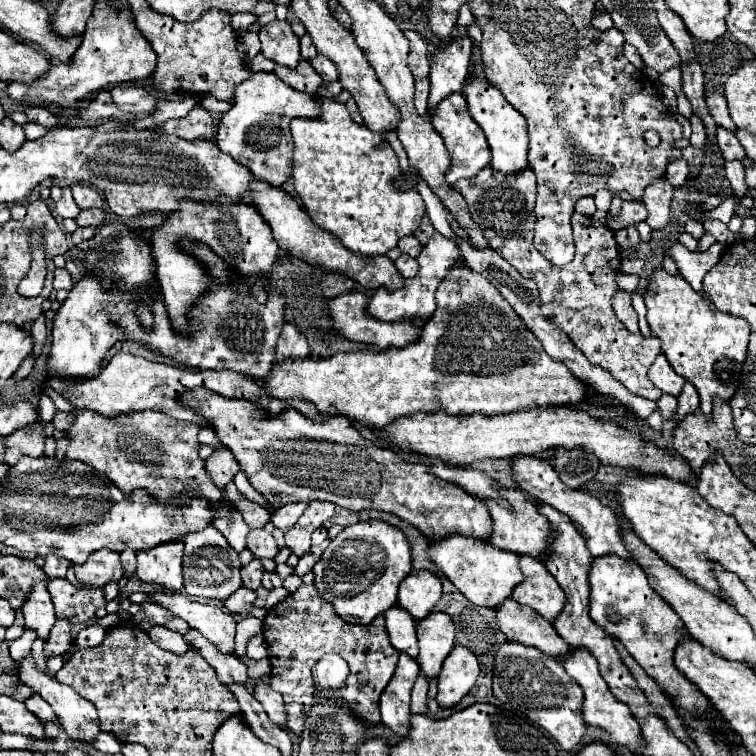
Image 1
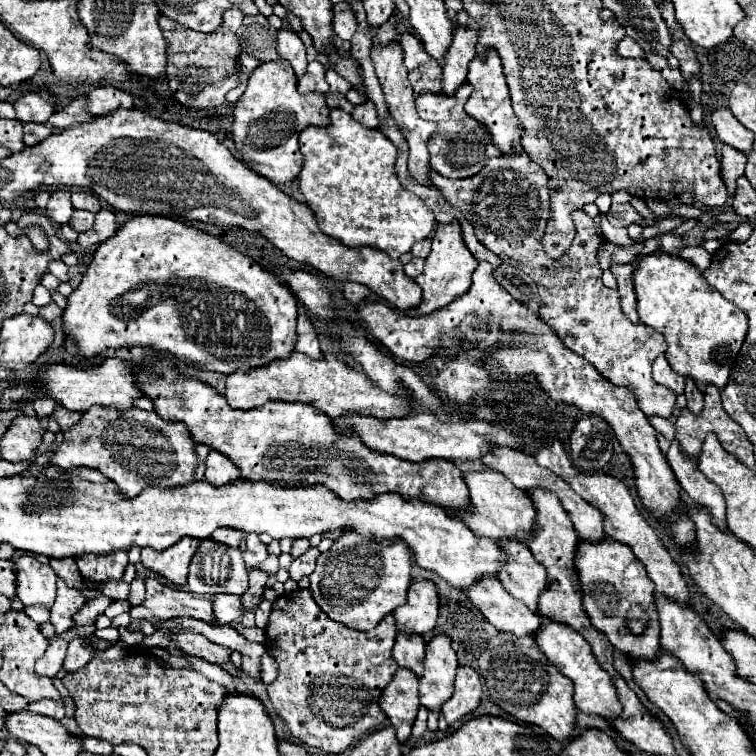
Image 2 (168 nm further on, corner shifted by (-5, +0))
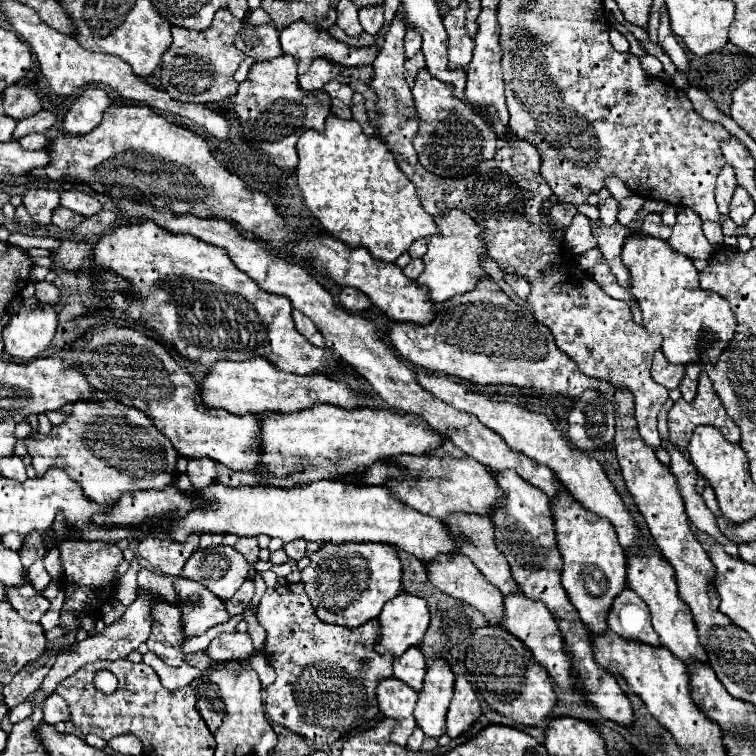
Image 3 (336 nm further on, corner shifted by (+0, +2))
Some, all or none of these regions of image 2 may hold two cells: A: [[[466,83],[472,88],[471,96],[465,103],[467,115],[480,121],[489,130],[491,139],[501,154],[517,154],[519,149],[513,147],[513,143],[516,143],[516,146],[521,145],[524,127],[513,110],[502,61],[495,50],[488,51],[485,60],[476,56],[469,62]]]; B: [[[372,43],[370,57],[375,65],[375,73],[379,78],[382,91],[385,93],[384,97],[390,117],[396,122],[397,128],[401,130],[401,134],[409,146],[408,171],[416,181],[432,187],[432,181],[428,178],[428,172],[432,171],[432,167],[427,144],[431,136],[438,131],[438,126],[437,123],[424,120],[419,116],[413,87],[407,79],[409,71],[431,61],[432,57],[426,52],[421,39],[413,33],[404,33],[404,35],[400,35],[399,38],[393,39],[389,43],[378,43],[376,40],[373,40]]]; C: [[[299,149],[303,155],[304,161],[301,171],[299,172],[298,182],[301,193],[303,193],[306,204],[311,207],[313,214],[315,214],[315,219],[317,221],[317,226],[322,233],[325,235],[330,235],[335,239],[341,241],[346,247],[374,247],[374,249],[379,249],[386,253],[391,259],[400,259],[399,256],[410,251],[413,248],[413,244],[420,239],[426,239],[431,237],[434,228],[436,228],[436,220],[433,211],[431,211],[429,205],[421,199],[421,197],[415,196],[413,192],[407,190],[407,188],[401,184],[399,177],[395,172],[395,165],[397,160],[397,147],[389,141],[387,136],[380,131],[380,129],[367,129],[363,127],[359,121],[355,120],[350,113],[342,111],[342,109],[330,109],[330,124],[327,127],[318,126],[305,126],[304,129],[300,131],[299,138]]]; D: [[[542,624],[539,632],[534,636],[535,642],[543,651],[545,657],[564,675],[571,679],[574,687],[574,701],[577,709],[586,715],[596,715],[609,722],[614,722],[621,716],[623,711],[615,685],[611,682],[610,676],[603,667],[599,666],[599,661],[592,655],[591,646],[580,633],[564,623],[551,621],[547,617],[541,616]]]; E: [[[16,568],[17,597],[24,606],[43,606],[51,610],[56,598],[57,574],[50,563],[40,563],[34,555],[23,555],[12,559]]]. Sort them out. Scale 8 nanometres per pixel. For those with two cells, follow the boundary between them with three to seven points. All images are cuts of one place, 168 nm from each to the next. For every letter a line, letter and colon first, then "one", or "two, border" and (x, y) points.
A: one
B: two, border (399, 37), (404, 66), (408, 71)
C: one
D: one
E: one

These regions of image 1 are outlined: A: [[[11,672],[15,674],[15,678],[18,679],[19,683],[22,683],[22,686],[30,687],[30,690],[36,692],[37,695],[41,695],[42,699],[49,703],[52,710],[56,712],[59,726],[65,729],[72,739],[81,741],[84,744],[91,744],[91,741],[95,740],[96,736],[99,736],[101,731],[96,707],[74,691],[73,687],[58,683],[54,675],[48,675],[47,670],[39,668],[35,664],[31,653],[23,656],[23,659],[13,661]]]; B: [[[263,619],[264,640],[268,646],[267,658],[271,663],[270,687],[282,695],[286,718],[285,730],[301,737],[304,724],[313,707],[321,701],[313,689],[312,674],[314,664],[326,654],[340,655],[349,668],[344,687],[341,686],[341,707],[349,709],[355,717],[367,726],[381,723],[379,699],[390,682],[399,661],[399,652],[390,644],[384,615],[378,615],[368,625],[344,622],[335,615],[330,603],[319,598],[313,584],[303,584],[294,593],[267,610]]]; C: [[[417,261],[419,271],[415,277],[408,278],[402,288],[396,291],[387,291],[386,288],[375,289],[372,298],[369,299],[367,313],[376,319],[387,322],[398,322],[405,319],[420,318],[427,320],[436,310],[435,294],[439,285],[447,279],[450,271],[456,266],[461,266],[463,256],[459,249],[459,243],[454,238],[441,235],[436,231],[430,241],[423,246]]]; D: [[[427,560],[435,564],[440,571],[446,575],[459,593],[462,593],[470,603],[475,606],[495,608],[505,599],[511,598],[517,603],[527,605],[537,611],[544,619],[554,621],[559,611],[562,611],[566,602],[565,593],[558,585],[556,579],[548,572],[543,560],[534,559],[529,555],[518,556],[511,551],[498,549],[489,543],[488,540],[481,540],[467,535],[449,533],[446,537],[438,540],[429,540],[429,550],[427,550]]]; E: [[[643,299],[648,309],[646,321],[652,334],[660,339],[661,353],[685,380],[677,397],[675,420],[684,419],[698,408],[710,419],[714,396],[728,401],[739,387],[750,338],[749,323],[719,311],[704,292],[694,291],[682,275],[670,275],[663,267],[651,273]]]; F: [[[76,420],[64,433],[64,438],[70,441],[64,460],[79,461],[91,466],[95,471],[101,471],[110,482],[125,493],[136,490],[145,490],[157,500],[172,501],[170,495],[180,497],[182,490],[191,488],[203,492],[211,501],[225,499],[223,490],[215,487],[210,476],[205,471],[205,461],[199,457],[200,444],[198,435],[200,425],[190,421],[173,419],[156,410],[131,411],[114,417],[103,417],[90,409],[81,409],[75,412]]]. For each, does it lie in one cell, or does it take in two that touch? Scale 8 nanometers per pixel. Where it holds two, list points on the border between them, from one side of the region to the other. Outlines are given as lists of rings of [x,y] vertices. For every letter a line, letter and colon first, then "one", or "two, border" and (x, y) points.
A: one
B: one
C: one
D: two, border (519, 556), (517, 562), (522, 580), (511, 590), (511, 597)
E: two, border (685, 382), (688, 381), (695, 388), (699, 399), (699, 407)
F: one

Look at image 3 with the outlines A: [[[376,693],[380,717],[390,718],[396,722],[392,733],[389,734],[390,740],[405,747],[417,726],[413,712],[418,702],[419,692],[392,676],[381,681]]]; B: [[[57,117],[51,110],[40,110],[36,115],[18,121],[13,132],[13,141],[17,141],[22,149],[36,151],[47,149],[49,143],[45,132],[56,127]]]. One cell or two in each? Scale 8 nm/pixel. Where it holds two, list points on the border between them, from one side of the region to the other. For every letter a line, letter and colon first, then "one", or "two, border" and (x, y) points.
A: one
B: two, border (44, 134), (39, 131), (32, 131), (17, 141)

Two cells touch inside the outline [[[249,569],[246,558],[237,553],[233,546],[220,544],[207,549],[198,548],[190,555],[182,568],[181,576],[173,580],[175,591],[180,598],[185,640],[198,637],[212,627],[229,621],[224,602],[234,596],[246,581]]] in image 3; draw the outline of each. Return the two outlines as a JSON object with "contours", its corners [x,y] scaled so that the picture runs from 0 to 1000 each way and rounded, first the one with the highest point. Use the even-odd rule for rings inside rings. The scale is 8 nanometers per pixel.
{"contours":[[[[291,720],[257,729],[243,746],[238,763],[259,769],[298,796],[325,769],[329,753],[325,738],[308,722]]],[[[239,763],[231,765],[229,772],[238,791],[245,847],[262,843],[280,829],[303,821],[296,796],[266,772]]]]}

